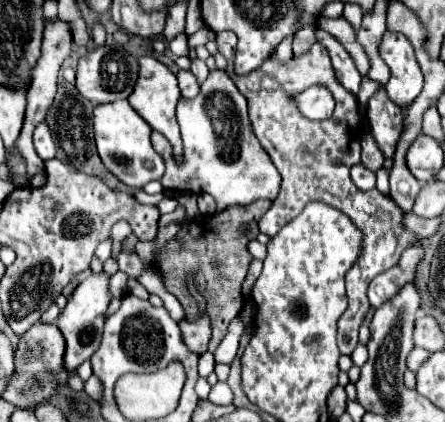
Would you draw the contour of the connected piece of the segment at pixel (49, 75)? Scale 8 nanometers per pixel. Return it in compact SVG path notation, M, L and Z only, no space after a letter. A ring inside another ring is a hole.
M55 17L53 21L49 21L49 23L45 25L43 55L41 55L41 59L37 61L37 67L33 69L33 79L31 79L31 85L29 85L29 91L27 91L25 123L23 123L21 135L19 135L19 139L17 139L17 149L25 155L29 177L33 177L35 173L41 173L41 171L43 171L43 159L37 155L37 151L35 151L35 147L33 147L33 141L31 141L31 135L33 135L33 129L37 127L37 123L41 123L41 121L45 119L45 113L47 113L49 105L53 103L53 97L55 97L55 91L57 91L57 75L59 75L61 63L69 57L71 47L73 47L71 25L69 25L67 21L63 21L63 19L59 19L59 17Z

